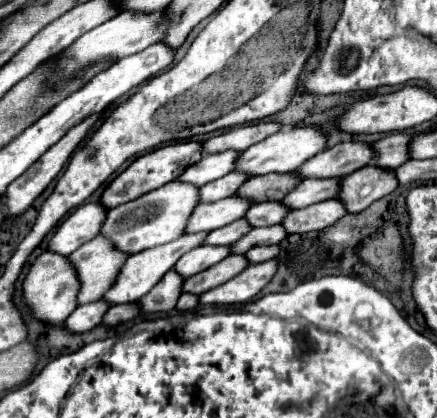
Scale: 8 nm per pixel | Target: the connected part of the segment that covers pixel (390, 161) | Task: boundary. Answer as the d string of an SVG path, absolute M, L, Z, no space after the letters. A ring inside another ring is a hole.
M400 132L400 134L390 134L378 142L374 142L374 150L376 150L376 166L382 168L396 168L400 164L408 162L408 140L416 136L416 134L408 134L408 132Z

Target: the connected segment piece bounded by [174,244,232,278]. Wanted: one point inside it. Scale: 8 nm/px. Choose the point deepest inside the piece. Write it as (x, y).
(203, 257)

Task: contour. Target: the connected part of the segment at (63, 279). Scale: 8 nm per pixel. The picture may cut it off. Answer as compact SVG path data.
M56 252L40 254L24 280L24 298L32 308L32 314L50 324L64 322L66 316L76 310L76 292L80 292L80 280L76 280L76 272L72 272L68 256L60 256Z

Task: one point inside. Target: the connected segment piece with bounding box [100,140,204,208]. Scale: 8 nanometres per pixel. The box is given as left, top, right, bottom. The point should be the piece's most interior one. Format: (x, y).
(167, 163)

